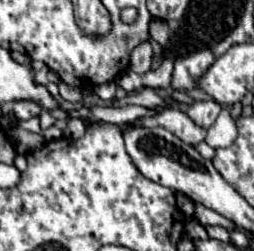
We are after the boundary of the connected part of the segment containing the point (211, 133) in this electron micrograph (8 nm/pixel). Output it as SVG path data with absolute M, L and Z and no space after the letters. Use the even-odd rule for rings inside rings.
M224 107L220 111L216 122L207 130L204 141L210 147L218 149L218 147L228 147L234 141L234 137L236 137L236 125L234 125L228 109Z

